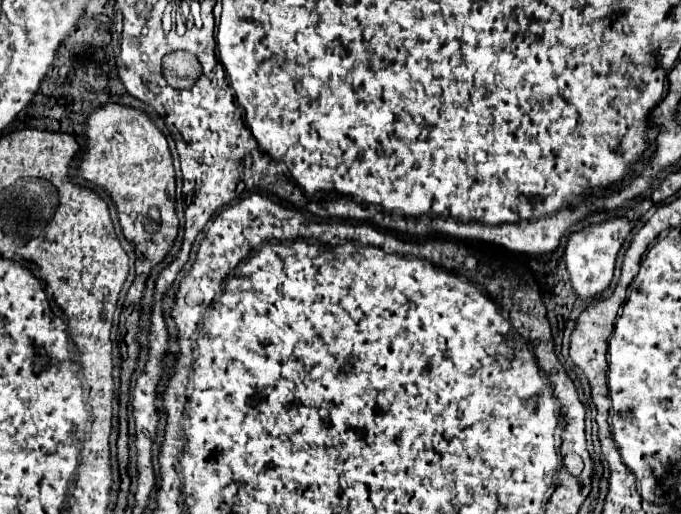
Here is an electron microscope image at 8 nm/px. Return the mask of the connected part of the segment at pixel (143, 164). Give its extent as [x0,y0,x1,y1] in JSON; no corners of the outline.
[77,103,179,307]

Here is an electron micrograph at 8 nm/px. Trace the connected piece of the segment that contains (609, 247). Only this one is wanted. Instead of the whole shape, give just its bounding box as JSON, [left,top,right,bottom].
[565,215,631,301]

